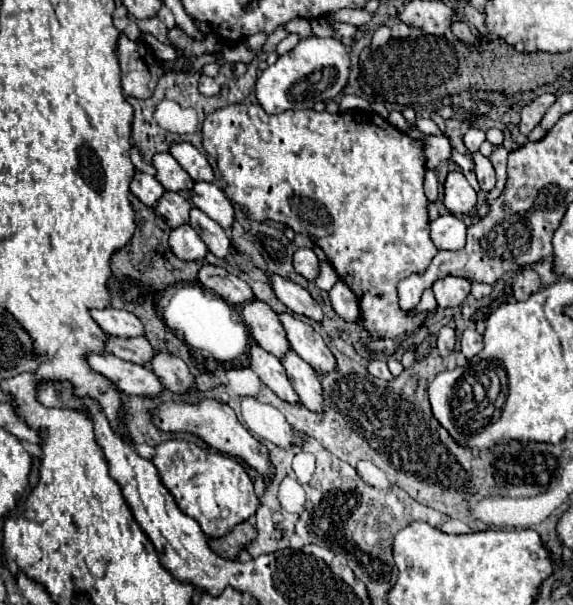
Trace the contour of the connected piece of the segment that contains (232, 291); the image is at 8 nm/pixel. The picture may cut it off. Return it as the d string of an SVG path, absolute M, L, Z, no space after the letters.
M203 265L199 271L199 281L203 287L215 291L215 295L227 299L227 303L231 303L231 305L243 307L243 305L255 301L251 287L237 275L231 275L229 271L225 271L223 267Z

